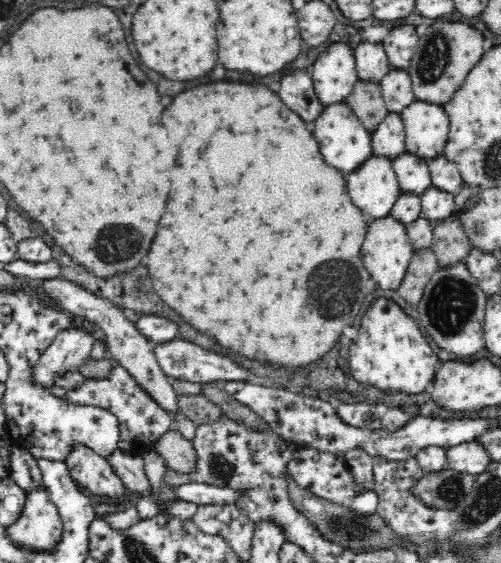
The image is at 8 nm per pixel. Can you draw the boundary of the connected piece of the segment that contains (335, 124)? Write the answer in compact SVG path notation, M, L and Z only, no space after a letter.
M345 102L333 103L329 107L324 107L321 115L315 119L313 127L315 127L313 137L319 143L319 149L321 149L321 155L323 155L325 163L339 169L339 171L353 174L374 155L372 152L372 132L363 126Z

